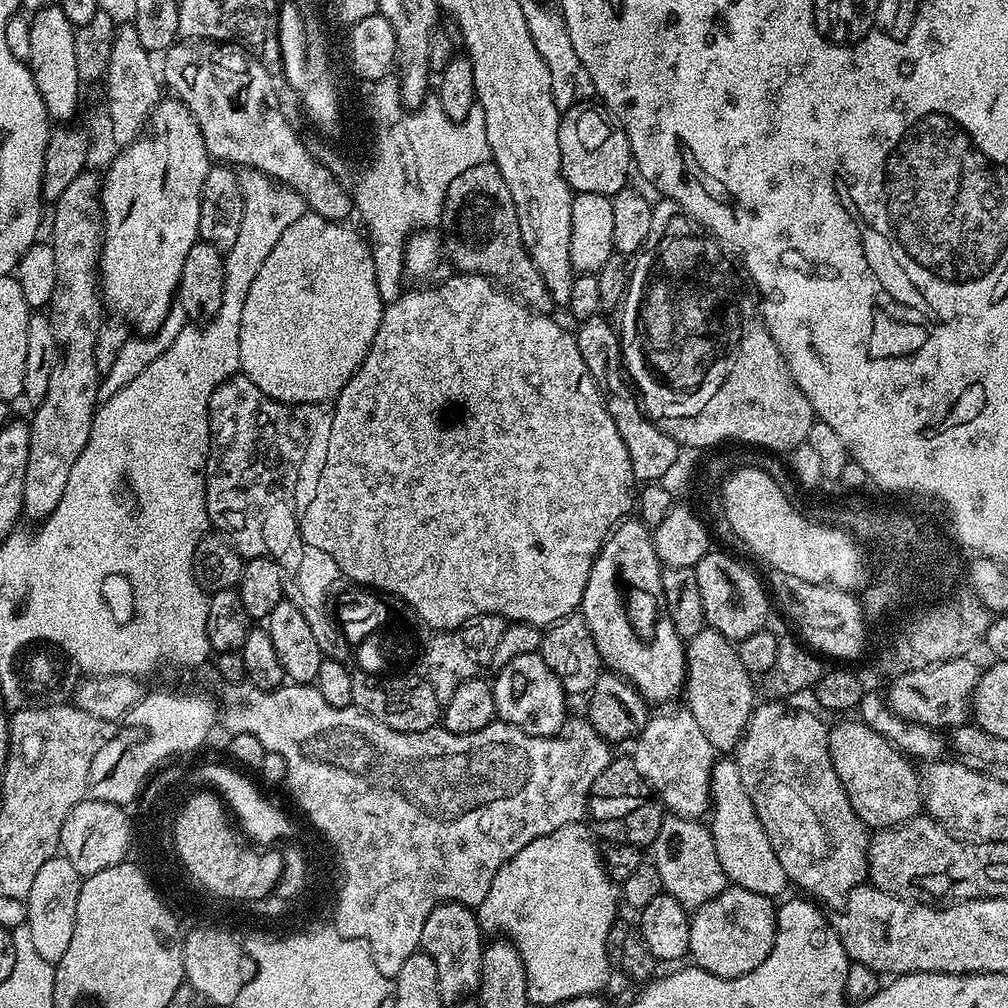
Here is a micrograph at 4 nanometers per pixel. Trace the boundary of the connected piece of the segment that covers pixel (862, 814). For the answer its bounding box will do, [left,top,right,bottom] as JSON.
[828,718,922,829]

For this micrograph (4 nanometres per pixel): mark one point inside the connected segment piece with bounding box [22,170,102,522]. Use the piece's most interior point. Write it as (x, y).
(60, 431)

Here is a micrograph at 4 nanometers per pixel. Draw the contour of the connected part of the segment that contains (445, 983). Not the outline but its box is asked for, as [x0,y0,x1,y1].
[420,904,485,1006]

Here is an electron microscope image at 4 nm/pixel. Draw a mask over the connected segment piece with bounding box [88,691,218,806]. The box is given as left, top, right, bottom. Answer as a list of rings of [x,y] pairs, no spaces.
[[[149,691],[124,715],[115,734],[94,754],[88,779],[91,799],[131,805],[143,788],[140,780],[144,779],[144,774],[155,773],[159,764],[202,747],[216,724],[216,716],[218,720],[215,702],[200,692]]]

